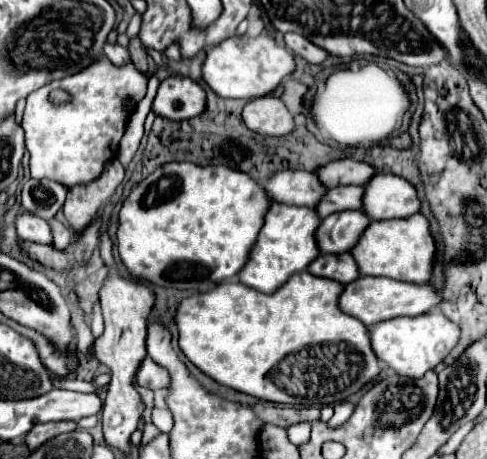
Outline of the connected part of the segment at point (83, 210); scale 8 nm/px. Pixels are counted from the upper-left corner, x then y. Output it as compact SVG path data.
M111 159L101 177L85 183L75 185L67 191L67 201L63 205L63 213L67 221L71 223L73 233L79 233L87 227L87 223L93 221L97 211L109 201L117 185L123 181L125 167L119 163L119 159Z

